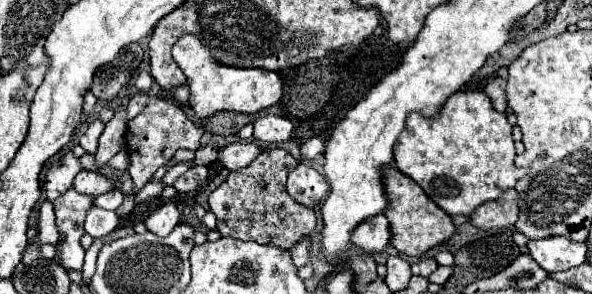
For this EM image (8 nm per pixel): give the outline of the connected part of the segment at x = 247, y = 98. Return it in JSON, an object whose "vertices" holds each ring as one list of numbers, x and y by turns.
{"vertices":[[184,35,172,49,172,57,178,67,188,77,190,87,190,107,200,119,212,117,218,111,238,111,238,113,258,113,276,105,282,97,282,79,274,71,266,69,240,69,220,65,208,49,192,35]]}

